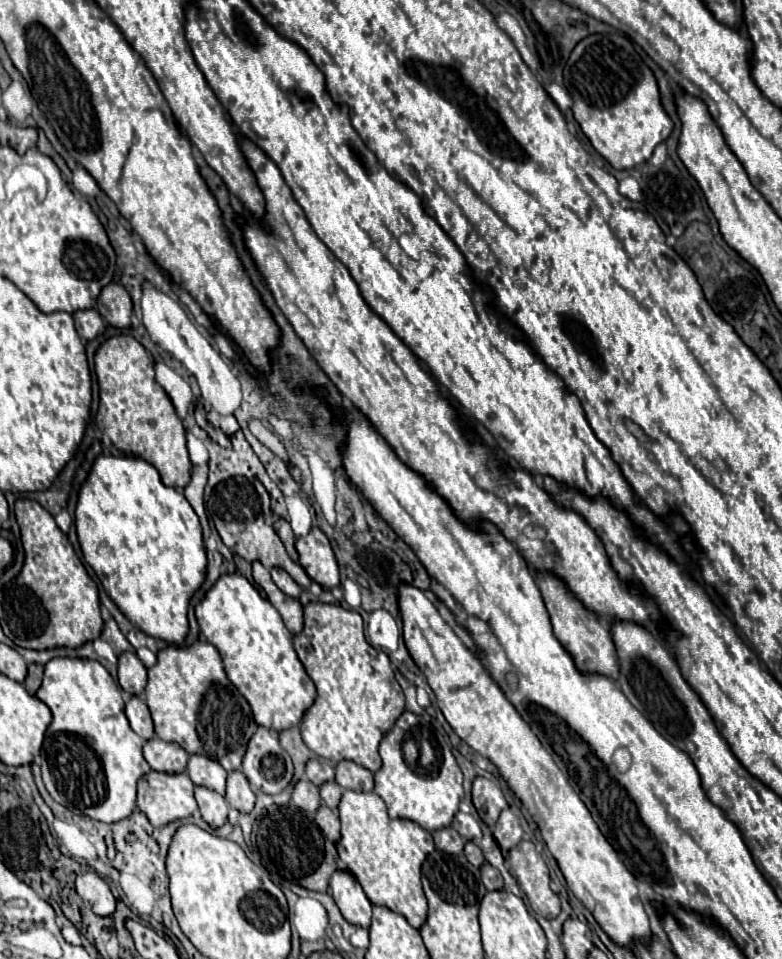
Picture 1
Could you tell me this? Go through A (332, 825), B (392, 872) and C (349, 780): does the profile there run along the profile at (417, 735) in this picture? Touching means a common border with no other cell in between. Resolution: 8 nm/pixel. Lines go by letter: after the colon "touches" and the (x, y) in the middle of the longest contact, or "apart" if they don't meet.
A: apart
B: touches (400, 817)
C: touches (373, 781)

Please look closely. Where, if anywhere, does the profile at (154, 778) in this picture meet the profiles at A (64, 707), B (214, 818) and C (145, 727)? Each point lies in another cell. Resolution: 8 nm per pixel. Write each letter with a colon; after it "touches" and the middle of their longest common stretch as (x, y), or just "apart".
A: touches (136, 787)
B: touches (195, 799)
C: apart

